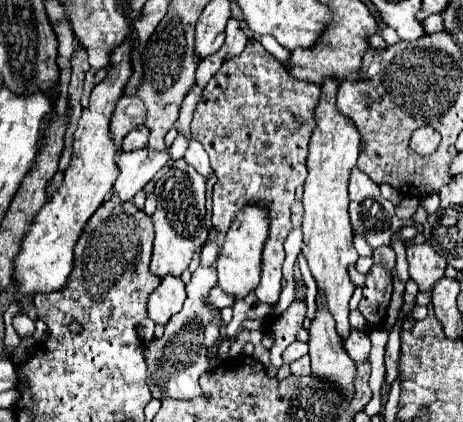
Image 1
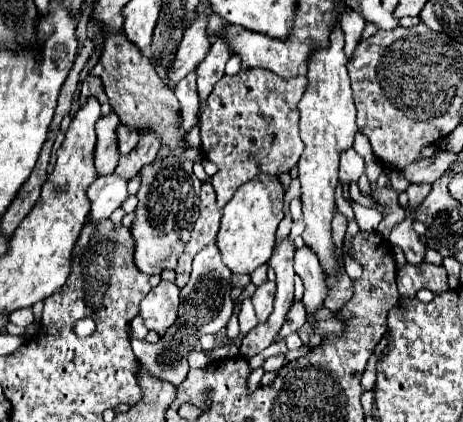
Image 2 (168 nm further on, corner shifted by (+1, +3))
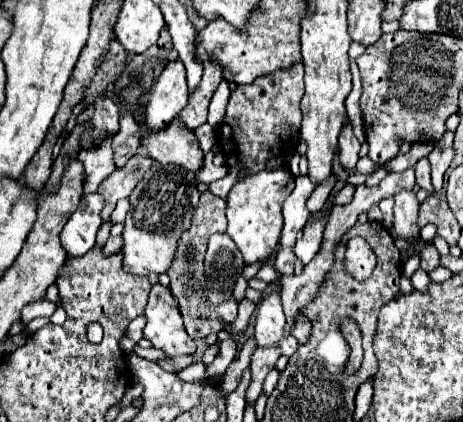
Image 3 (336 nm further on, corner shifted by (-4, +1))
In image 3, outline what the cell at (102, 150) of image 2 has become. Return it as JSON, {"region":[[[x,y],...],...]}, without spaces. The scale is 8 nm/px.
{"region":[[[106,135],[96,147],[82,149],[78,153],[78,159],[84,163],[86,169],[84,193],[92,193],[98,189],[102,179],[116,171],[116,163],[112,159],[112,135]]]}

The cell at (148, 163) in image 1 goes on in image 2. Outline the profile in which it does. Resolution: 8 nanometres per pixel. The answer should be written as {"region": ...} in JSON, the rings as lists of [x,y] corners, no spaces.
{"region":[[[115,173],[99,177],[95,183],[89,185],[87,197],[91,201],[89,223],[99,223],[127,199],[127,181],[123,181]]]}

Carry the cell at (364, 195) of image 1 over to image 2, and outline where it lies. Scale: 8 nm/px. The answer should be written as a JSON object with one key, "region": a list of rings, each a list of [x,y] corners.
{"region":[[[345,149],[341,153],[341,167],[339,167],[339,179],[341,183],[357,181],[365,173],[363,157],[355,153],[355,149]]]}

